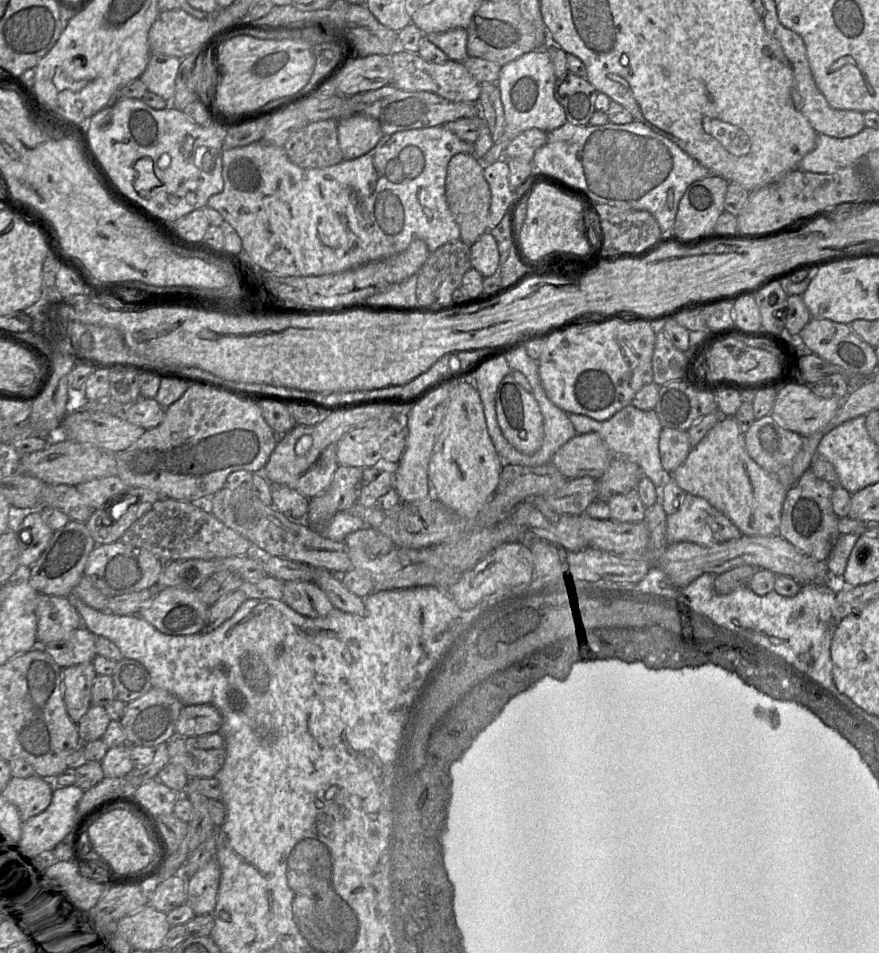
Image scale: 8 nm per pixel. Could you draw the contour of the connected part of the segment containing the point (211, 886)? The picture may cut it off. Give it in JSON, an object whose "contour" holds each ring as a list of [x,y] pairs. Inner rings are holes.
{"contour":[[[216,859],[210,860],[186,879],[186,903],[195,915],[212,914],[217,902],[220,869]]]}

